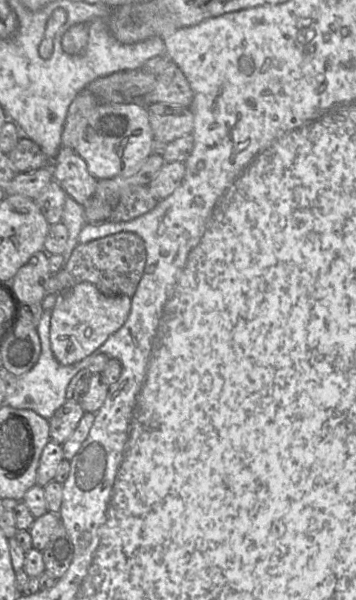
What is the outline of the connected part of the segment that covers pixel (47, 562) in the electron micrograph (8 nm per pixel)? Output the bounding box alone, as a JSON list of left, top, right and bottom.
[42,524,74,579]

